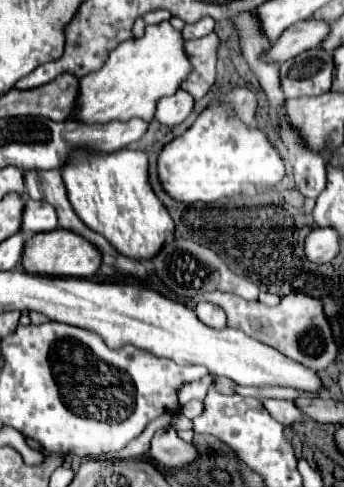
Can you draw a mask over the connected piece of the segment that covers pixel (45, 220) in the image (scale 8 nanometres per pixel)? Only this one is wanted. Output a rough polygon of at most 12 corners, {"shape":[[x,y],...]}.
{"shape":[[26,200],[22,232],[58,228],[58,216],[46,202]]}

